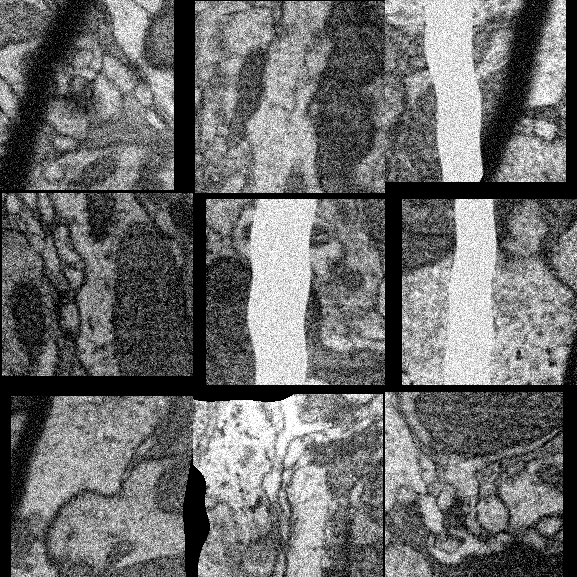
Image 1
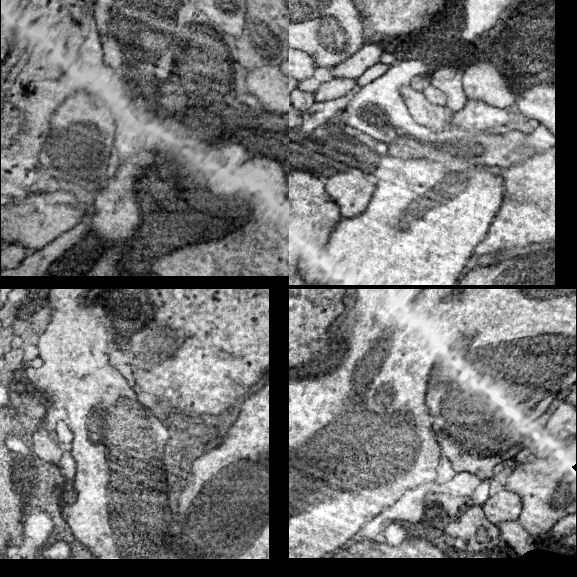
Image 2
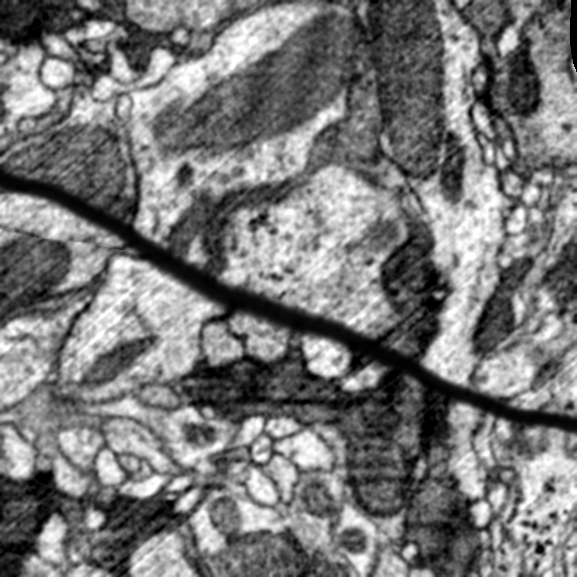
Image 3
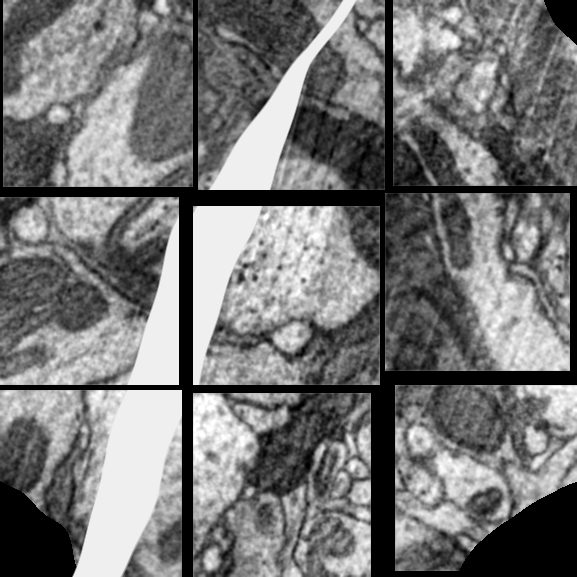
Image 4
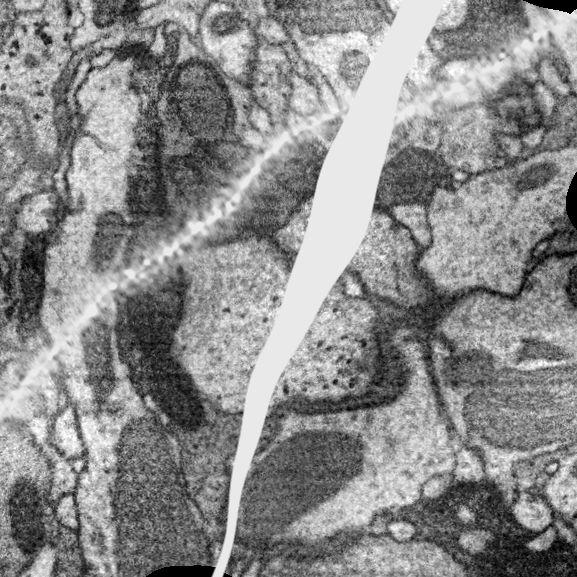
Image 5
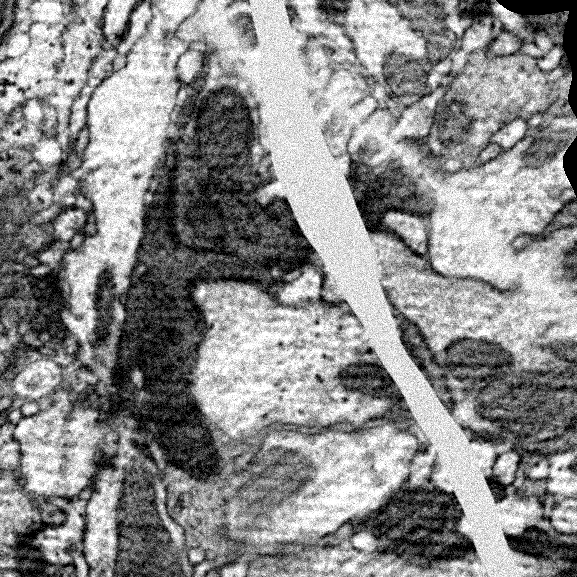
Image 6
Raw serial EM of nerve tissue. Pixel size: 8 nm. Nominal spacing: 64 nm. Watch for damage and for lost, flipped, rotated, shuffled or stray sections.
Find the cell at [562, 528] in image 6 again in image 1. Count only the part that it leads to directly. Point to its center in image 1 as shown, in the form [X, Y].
[549, 527]

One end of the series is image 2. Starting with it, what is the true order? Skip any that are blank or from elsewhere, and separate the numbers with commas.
2, 3, 1, 5, 4, 6

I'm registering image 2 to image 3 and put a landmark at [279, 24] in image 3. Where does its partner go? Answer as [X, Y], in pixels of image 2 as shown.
[294, 541]

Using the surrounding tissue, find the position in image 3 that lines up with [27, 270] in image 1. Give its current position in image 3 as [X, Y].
[521, 120]

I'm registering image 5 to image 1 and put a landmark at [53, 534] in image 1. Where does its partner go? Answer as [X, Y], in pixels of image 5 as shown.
[442, 338]

